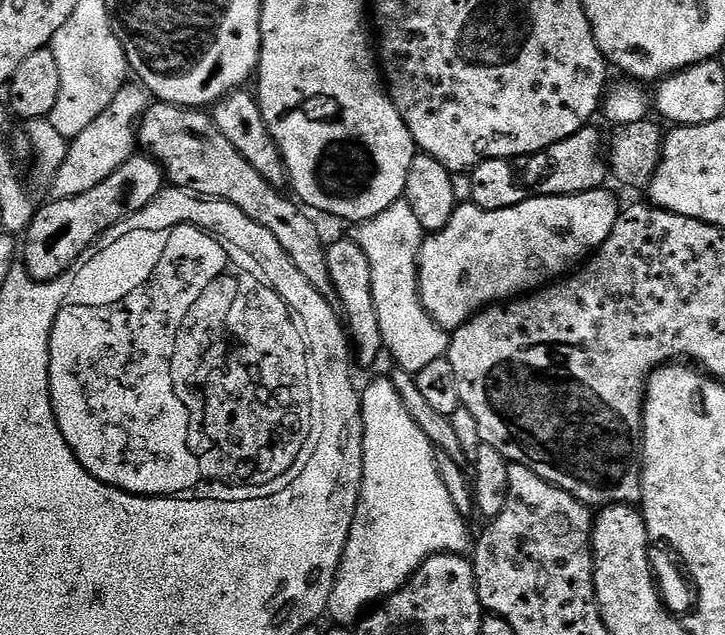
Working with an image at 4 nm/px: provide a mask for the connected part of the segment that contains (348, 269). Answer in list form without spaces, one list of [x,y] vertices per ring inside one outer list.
[[[355,239],[336,240],[333,244],[331,241],[327,245],[326,266],[330,270],[330,280],[334,282],[338,304],[342,309],[343,319],[346,321],[346,331],[350,337],[350,348],[354,353],[355,363],[357,365],[360,363],[364,368],[372,368],[376,364],[376,359],[384,352],[384,343],[382,342],[382,330],[378,327],[378,310],[374,310],[374,286],[370,278],[370,258],[362,254],[362,246],[358,246]]]

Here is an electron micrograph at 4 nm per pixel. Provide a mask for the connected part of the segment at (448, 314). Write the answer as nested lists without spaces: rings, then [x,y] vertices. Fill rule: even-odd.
[[[606,191],[578,193],[574,198],[537,198],[538,200],[525,198],[518,208],[494,210],[493,212],[487,212],[475,206],[457,207],[456,214],[450,218],[450,222],[442,230],[431,233],[420,248],[420,301],[424,304],[425,310],[432,315],[434,322],[441,328],[455,330],[461,328],[463,324],[472,319],[473,316],[483,312],[484,309],[491,308],[493,304],[511,302],[521,296],[527,296],[569,275],[577,265],[587,261],[596,249],[604,245],[606,238],[610,238],[610,230],[614,230],[614,222],[618,222],[621,209],[616,208],[615,198]]]

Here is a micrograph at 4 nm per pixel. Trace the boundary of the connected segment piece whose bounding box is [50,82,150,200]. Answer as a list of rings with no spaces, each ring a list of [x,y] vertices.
[[[129,82],[122,90],[118,90],[114,102],[110,102],[110,106],[106,106],[106,110],[102,110],[102,114],[86,130],[82,130],[82,134],[78,134],[70,141],[65,162],[57,170],[55,176],[51,177],[51,195],[57,200],[72,200],[78,194],[86,194],[90,190],[94,190],[94,186],[104,184],[106,178],[110,178],[114,174],[114,170],[118,170],[122,166],[122,162],[133,159],[138,152],[138,125],[149,105],[150,93],[139,83]]]

